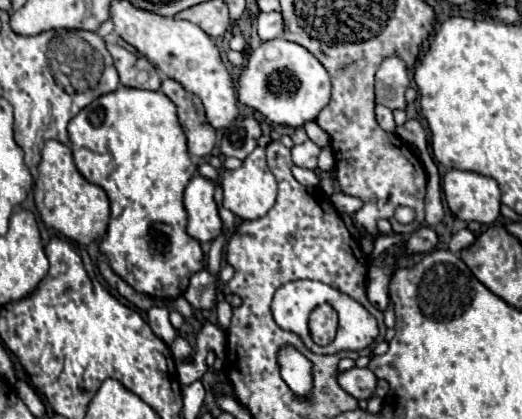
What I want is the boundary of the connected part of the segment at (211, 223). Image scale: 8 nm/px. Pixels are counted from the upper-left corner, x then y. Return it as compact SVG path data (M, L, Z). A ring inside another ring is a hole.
M196 174L184 190L184 208L188 212L188 234L198 242L214 240L222 230L218 206L214 202L216 184Z

